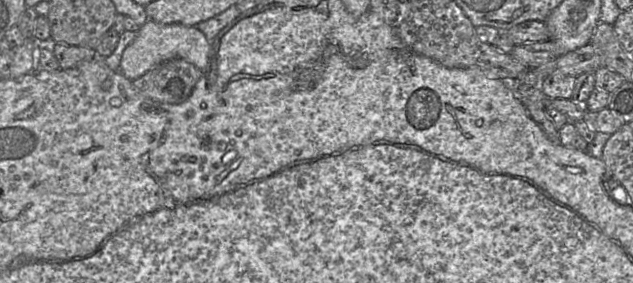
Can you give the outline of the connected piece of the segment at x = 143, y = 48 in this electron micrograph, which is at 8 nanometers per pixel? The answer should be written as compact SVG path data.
M147 20L136 33L135 39L124 50L120 72L129 80L134 81L169 59L184 59L203 71L209 64L212 43L208 42L204 34L195 26L164 25Z

